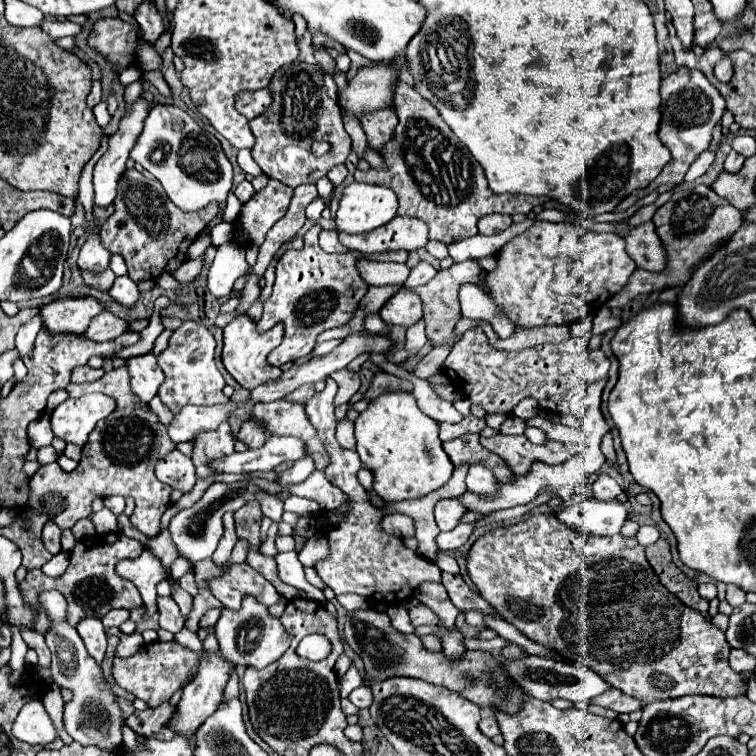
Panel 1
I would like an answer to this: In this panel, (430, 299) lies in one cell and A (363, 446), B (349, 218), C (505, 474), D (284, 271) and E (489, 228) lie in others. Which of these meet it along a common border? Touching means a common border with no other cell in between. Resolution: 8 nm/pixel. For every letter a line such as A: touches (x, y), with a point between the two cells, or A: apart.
A: apart
B: apart
C: apart
D: apart
E: apart

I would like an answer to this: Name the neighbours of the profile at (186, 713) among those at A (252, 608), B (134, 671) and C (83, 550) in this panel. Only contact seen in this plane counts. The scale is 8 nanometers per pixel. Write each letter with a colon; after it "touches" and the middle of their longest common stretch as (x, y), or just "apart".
A: touches (226, 659)
B: touches (194, 673)
C: apart

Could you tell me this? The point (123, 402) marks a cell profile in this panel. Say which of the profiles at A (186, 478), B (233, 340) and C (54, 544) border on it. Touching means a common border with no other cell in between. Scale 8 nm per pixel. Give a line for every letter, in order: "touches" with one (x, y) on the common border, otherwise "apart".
A: touches (155, 472)
B: apart
C: touches (56, 524)

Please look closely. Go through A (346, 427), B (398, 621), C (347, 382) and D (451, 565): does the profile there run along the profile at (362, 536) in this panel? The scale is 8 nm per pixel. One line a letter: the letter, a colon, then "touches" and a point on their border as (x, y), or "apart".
A: touches (338, 441)
B: touches (395, 604)
C: touches (336, 391)
D: touches (437, 566)

